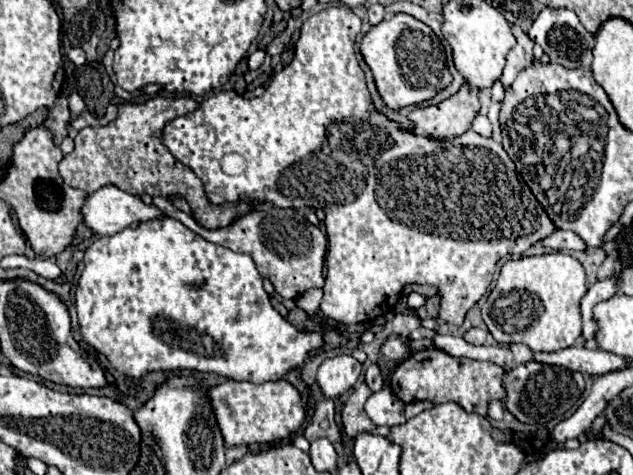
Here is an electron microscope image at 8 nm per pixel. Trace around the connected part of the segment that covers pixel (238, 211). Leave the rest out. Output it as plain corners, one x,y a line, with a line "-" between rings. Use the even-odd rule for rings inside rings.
158,95
142,105
124,103
118,109
118,117
112,123
78,131
78,135
74,137
74,151
64,155
60,161
60,175
64,183
86,193
98,191
104,185
116,185
118,189
132,195
148,193
150,197
160,195
164,199
168,199
170,195
178,195
190,205
194,221
204,229
228,227
236,217
242,217
254,209
254,205
248,201
212,205
204,193
202,181
194,175
194,171
182,165
162,143
162,129
172,119
198,109
198,103
192,97

